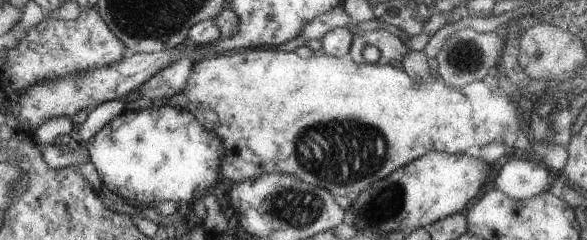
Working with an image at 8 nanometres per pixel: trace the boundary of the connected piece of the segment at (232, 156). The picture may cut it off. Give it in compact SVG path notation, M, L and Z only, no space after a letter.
M265 48L246 49L237 54L213 54L192 63L191 74L187 84L181 92L174 94L166 103L172 107L182 108L193 116L207 129L214 132L224 144L224 157L220 166L222 178L229 178L235 183L264 177L265 175L284 174L297 177L304 183L321 189L327 189L334 197L347 196L352 201L376 182L383 180L398 168L413 162L416 158L427 154L429 151L439 151L451 154L463 154L471 152L475 148L482 147L490 142L504 142L511 145L516 139L516 134L523 131L519 124L519 116L513 100L504 92L503 87L493 88L485 82L473 82L469 86L459 88L448 85L439 76L410 77L403 69L393 65L381 65L376 63L357 64L349 58L332 57L331 55L303 58L297 53L287 51L275 51Z

